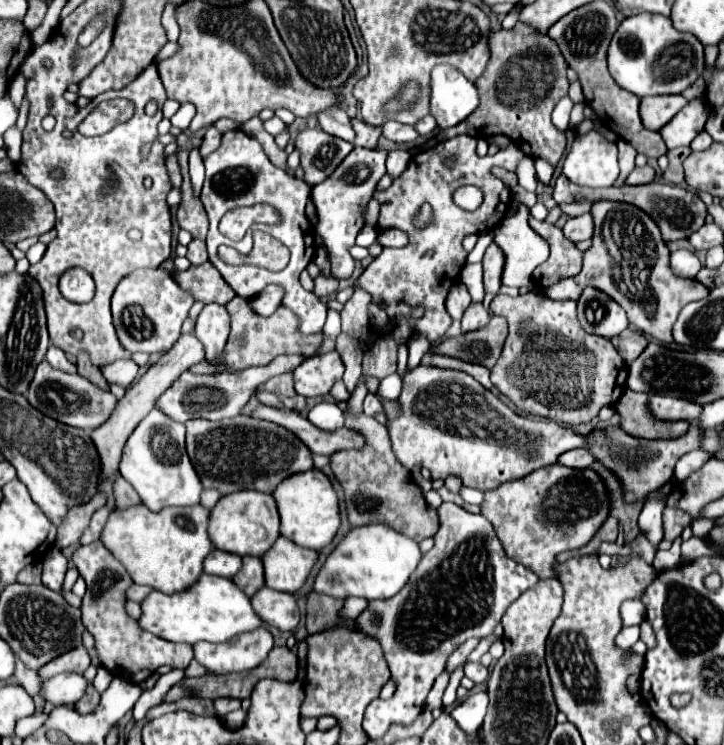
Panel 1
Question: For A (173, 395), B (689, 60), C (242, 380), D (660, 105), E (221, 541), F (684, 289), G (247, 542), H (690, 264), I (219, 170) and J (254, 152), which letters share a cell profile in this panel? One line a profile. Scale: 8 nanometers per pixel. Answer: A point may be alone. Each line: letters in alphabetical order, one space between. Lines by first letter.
A C
B
D
E G
F
H
I J

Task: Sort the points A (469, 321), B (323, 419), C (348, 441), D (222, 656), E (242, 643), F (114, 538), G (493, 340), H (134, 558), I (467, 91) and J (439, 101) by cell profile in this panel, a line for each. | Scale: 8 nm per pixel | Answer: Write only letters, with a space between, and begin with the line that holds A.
A
B
C
D E
F H
G
I J

